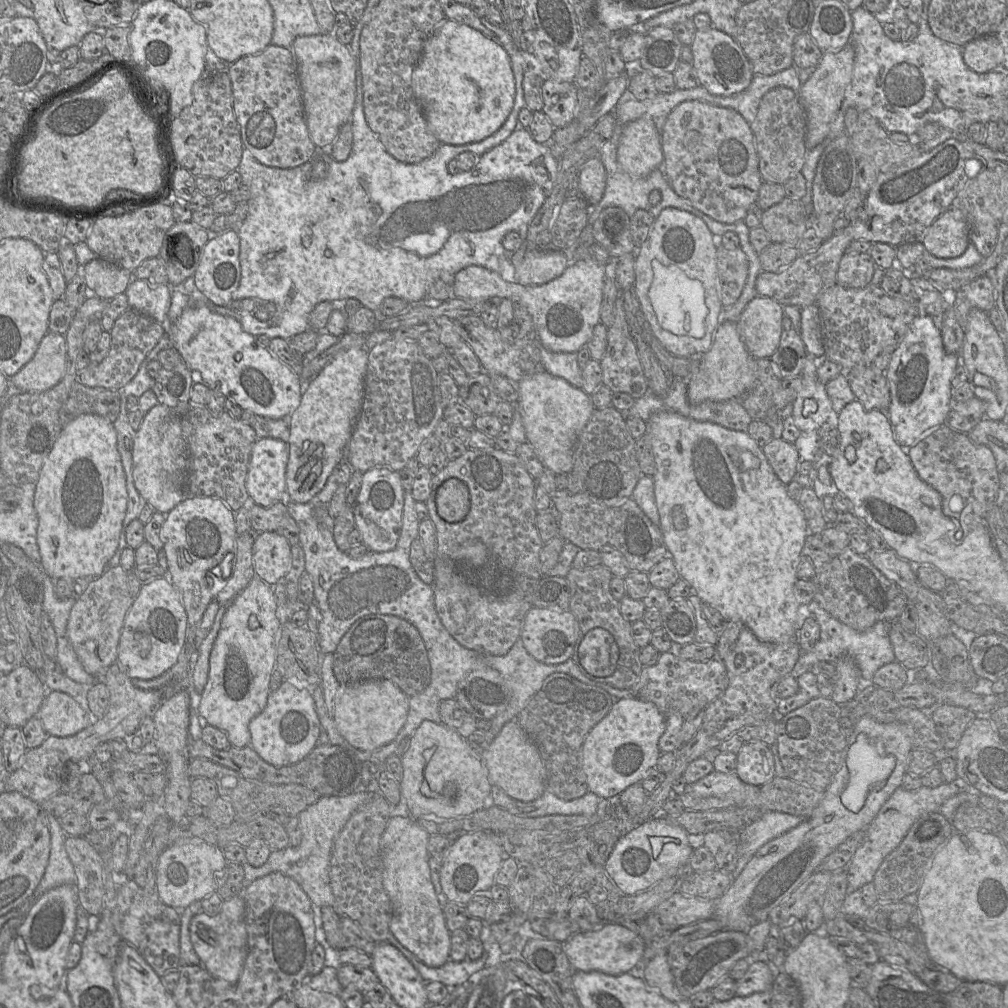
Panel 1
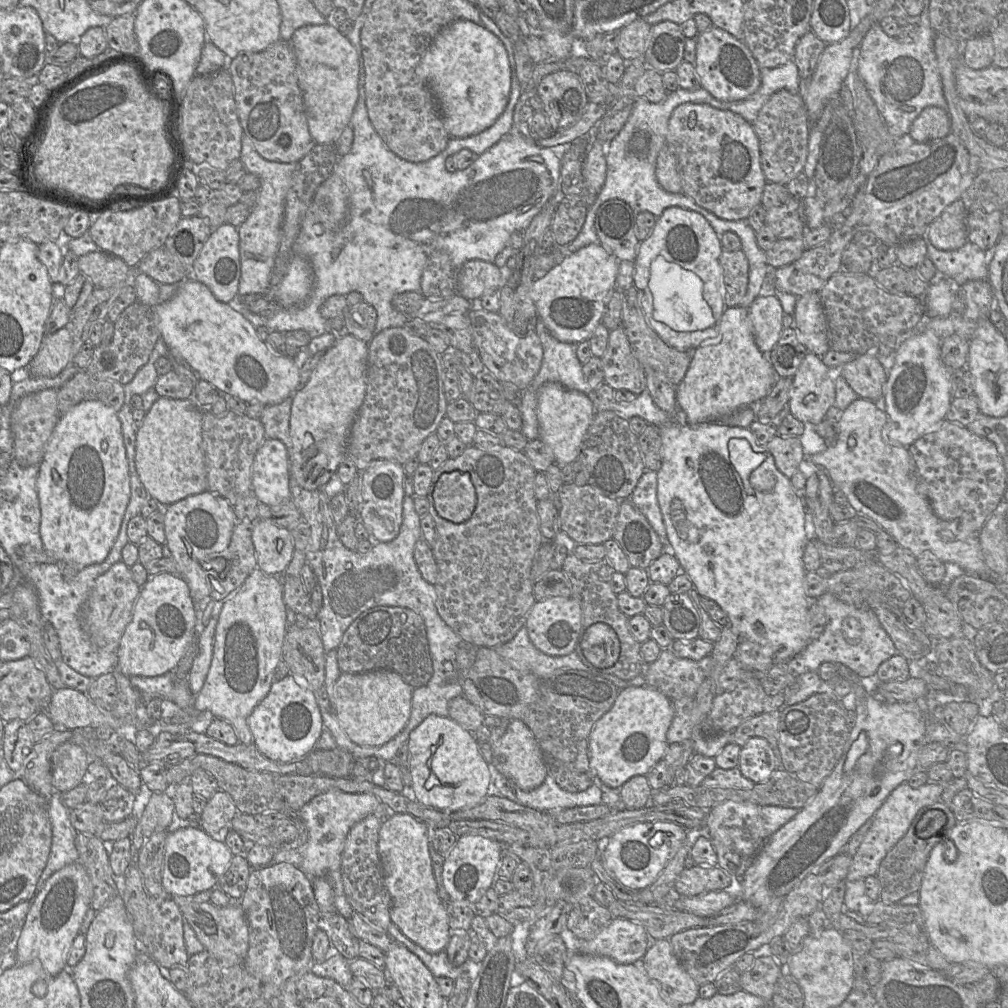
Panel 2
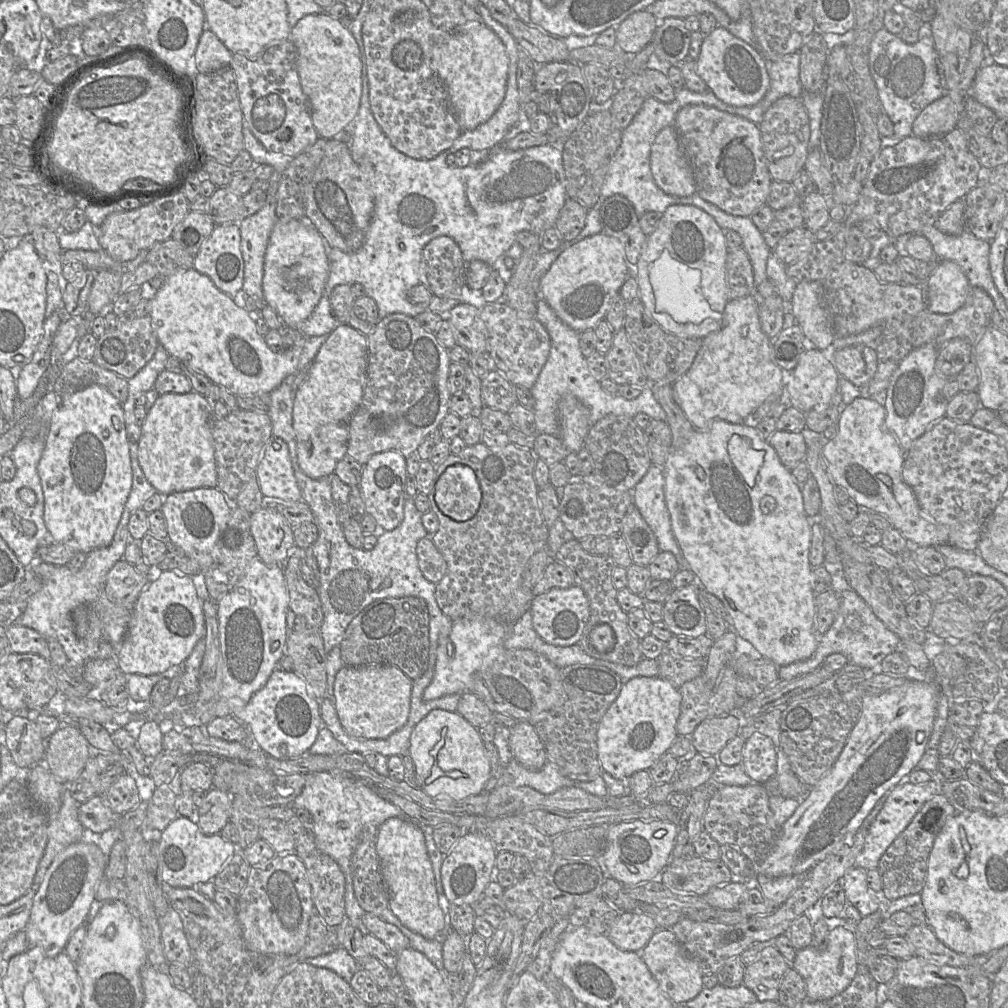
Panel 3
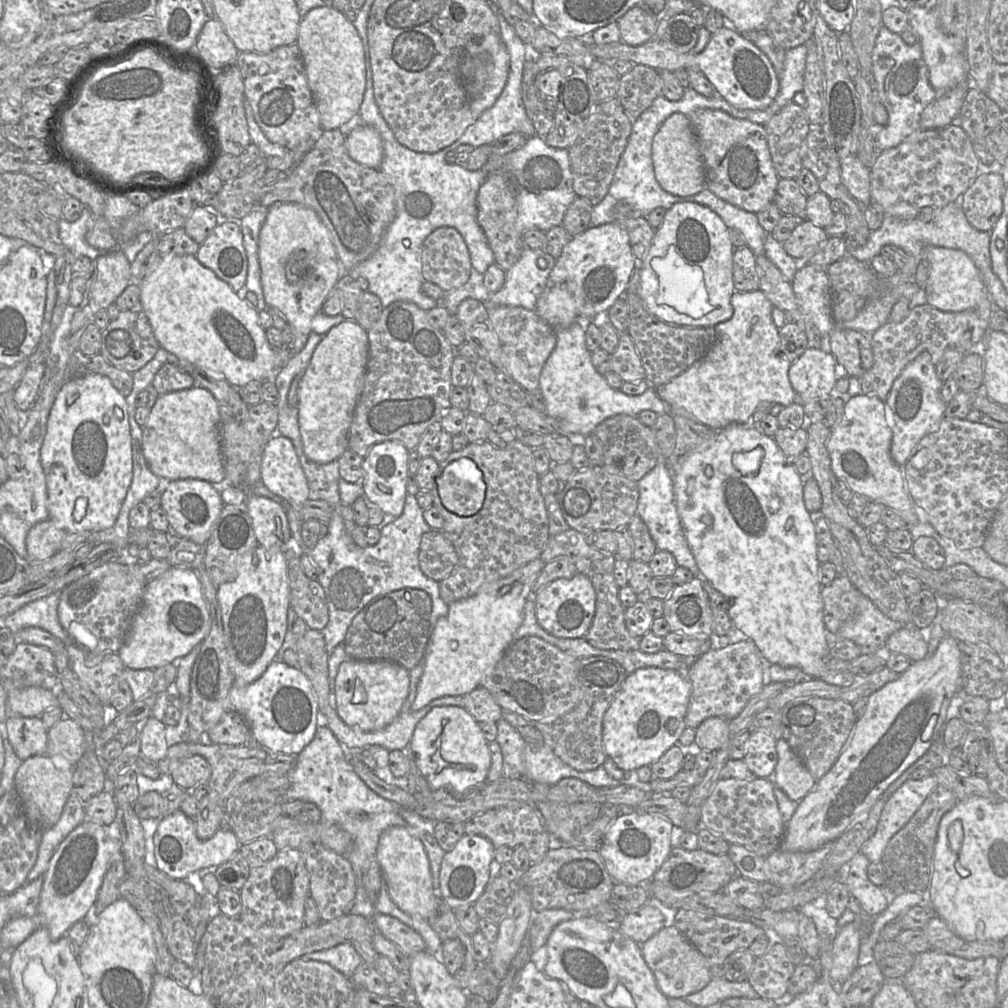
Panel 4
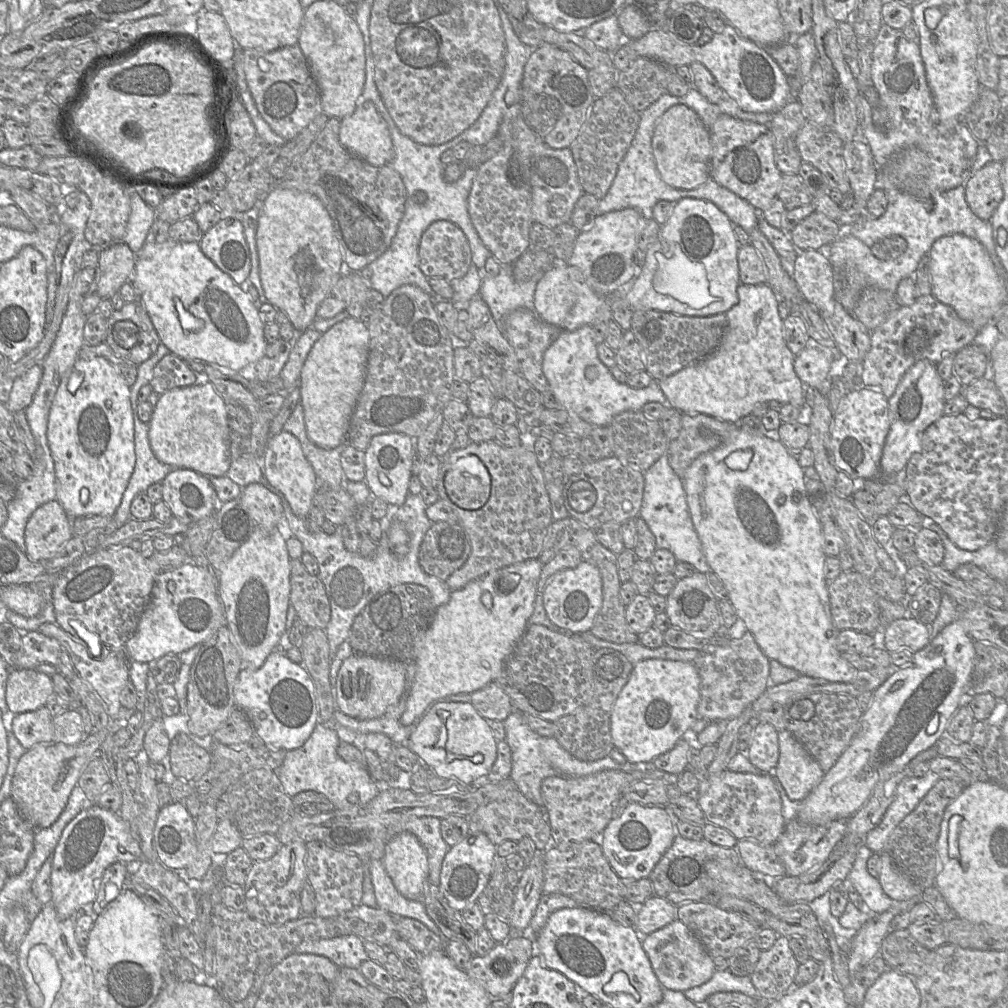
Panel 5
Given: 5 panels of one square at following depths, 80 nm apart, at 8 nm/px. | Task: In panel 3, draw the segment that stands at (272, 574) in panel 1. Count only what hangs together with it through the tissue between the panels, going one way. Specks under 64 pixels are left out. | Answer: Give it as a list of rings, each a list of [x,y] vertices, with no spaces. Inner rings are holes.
[[[261,506],[250,514],[250,529],[256,544],[257,556],[266,564],[283,565],[295,545],[294,528],[283,515]]]

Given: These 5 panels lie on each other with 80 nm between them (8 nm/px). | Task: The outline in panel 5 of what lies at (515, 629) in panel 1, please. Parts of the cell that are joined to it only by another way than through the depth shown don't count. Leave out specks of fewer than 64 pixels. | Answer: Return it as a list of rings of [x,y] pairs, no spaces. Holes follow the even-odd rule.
[[[494,439],[471,441],[463,449],[449,451],[449,463],[453,463],[455,457],[469,455],[477,456],[486,466],[491,476],[491,493],[487,503],[478,510],[461,509],[450,500],[444,500],[464,528],[471,544],[467,561],[445,581],[452,592],[495,570],[538,558],[548,527],[554,521],[542,465],[534,450],[523,445],[501,446]]]

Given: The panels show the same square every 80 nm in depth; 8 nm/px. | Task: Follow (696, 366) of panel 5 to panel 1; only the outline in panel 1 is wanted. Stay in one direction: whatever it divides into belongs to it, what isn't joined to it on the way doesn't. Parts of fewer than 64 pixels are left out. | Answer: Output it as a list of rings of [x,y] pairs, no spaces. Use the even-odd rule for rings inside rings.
[[[722,321],[710,349],[698,359],[697,372],[688,380],[688,401],[696,405],[704,401],[738,399],[754,382],[755,359],[746,349],[738,332],[737,323]]]

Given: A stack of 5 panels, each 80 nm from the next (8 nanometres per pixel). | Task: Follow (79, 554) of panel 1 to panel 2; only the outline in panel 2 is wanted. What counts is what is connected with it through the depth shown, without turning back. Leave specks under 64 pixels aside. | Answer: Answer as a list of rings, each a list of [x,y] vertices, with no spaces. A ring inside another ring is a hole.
[[[89,400],[77,404],[63,414],[49,438],[43,459],[39,465],[36,490],[41,512],[40,537],[43,543],[43,549],[53,557],[56,562],[73,562],[83,567],[102,562],[109,554],[118,536],[130,498],[129,467],[118,413],[100,401]]]

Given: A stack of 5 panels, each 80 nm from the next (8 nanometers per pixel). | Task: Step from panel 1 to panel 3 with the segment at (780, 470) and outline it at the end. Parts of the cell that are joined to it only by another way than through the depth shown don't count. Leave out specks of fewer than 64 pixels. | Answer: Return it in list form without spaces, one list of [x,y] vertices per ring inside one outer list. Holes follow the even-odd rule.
[[[776,430],[768,439],[781,463],[789,470],[806,457],[807,445],[801,432]]]

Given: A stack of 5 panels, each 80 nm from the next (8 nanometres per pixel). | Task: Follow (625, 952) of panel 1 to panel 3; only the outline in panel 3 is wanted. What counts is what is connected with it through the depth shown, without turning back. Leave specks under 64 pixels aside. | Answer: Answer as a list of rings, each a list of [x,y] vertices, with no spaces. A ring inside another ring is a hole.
[[[625,911],[621,912],[606,935],[620,950],[640,953],[657,930],[650,916],[640,911]]]

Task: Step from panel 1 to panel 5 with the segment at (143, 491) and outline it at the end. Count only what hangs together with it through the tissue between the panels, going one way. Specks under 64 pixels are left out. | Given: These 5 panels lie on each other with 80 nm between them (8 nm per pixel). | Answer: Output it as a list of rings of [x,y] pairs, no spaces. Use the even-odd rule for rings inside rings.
[[[209,381],[204,385],[194,384],[173,388],[162,394],[153,409],[148,425],[150,446],[159,461],[177,468],[191,469],[207,477],[227,475],[231,465],[231,455],[226,404]]]

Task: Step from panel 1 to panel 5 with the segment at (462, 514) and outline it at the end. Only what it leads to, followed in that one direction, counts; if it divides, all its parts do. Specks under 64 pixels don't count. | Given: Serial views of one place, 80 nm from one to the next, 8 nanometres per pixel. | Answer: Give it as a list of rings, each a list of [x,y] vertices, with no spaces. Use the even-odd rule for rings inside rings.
[[[475,455],[455,457],[453,463],[448,459],[444,484],[450,501],[465,510],[482,508],[491,493],[491,476]]]

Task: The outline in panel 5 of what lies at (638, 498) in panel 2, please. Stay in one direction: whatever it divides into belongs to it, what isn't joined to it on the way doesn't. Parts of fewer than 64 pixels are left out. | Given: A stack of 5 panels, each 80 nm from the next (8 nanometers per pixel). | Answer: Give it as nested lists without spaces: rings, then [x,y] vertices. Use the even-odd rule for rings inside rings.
[[[666,453],[644,473],[644,491],[639,517],[646,522],[655,536],[658,549],[669,550],[677,562],[688,562],[696,571],[705,574],[711,571],[692,522],[684,480],[673,471]]]

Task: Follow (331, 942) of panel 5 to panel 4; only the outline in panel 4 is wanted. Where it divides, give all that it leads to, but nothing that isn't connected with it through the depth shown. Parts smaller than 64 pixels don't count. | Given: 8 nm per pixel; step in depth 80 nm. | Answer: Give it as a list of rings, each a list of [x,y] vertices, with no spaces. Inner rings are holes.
[[[344,942],[329,949],[311,952],[301,958],[328,963],[349,980],[351,980],[356,968],[363,962],[351,942]]]

